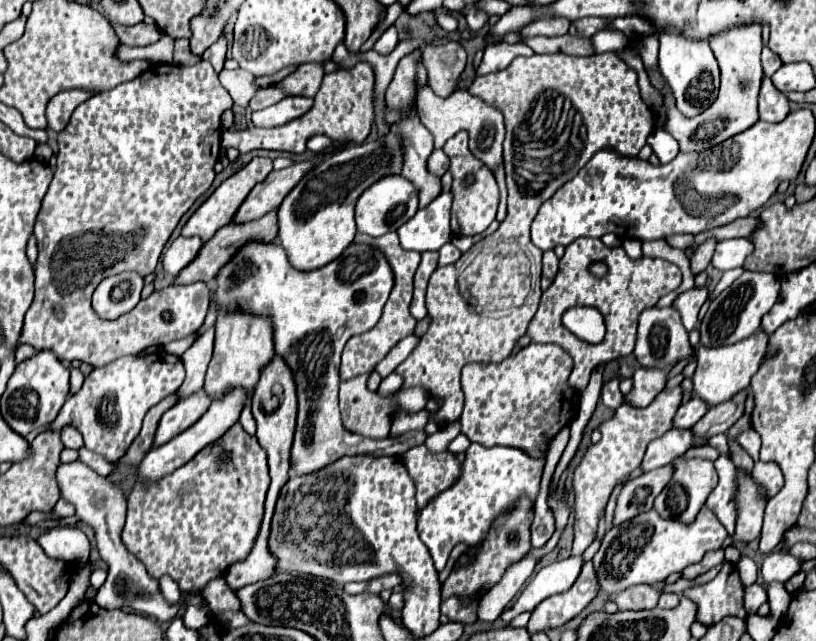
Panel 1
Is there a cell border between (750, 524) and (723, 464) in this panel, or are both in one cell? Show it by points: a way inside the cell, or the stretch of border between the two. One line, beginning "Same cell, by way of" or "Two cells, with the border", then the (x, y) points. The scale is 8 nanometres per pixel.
Two cells, with the border (728, 535), (733, 536), (733, 534), (735, 533), (738, 518), (738, 509), (736, 503), (736, 495), (738, 492), (737, 468)

